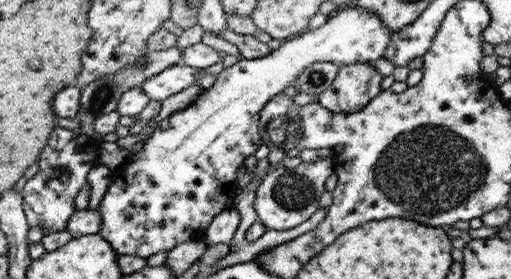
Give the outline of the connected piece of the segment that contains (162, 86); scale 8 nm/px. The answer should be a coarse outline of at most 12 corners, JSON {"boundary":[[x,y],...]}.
{"boundary":[[176,65],[149,78],[142,89],[163,102],[195,84],[199,69]]}

